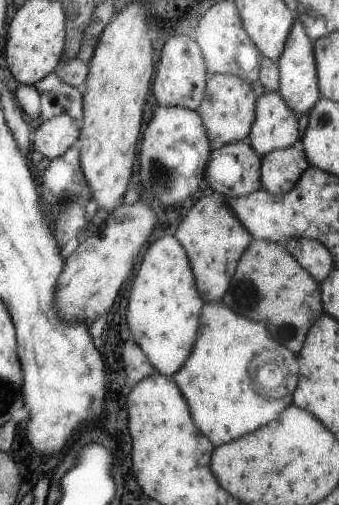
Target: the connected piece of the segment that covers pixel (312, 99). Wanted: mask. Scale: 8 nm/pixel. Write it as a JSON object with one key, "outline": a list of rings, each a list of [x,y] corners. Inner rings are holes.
{"outline":[[[296,19],[288,36],[286,47],[278,61],[280,85],[277,93],[289,105],[291,112],[299,118],[314,110],[322,98],[322,91],[319,88],[319,83],[317,83],[318,67],[315,67],[315,61],[315,57],[313,57],[313,41],[307,36],[306,28]]]}

